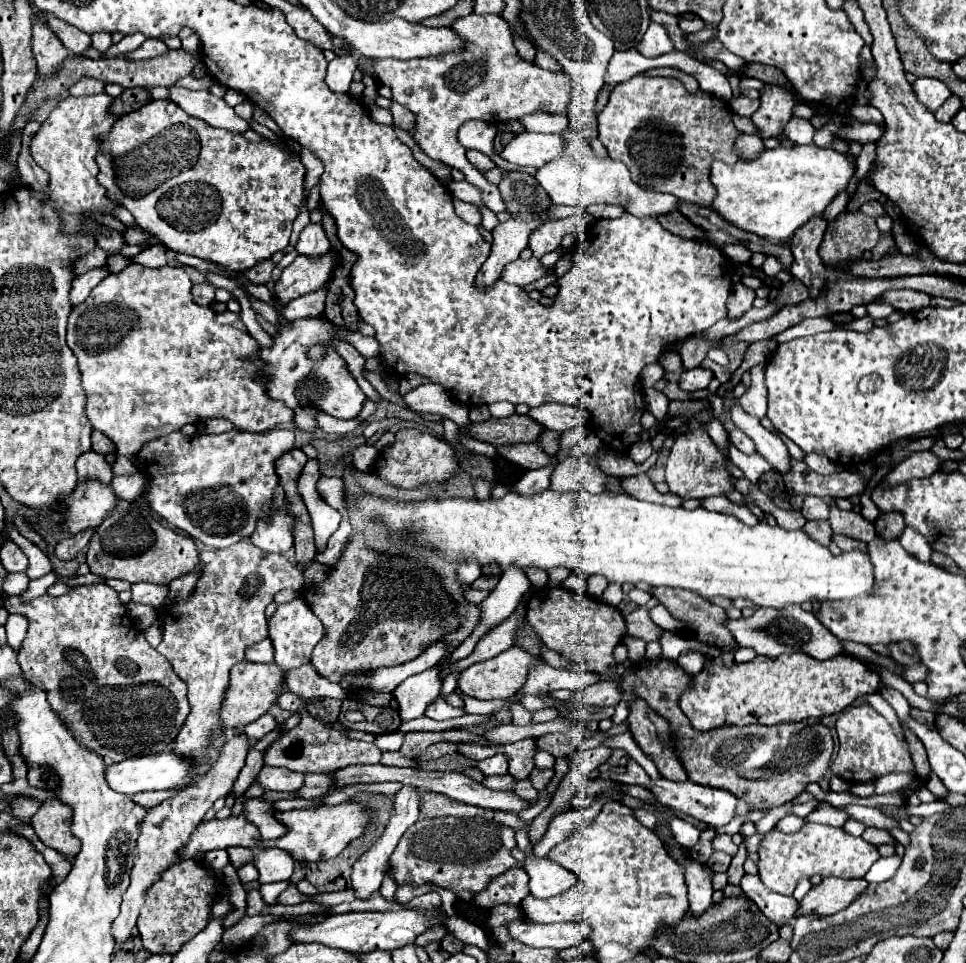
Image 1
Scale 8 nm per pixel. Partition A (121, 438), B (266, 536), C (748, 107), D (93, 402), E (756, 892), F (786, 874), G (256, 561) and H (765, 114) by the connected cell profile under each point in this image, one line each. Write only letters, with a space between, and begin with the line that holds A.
A D
B
C
E
F
G
H

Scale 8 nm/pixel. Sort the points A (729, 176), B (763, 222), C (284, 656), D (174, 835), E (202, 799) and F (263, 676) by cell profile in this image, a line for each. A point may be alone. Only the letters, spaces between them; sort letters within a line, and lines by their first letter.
A B
C
D E
F

